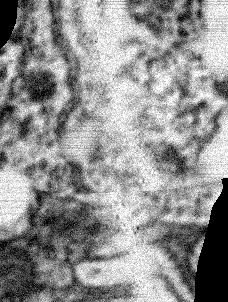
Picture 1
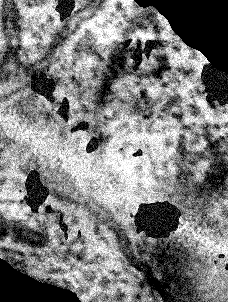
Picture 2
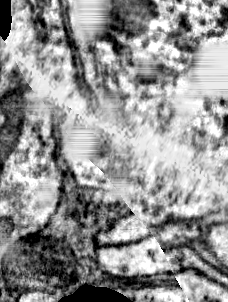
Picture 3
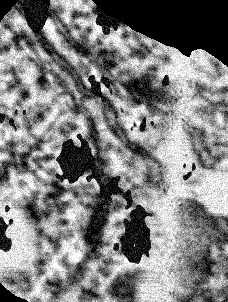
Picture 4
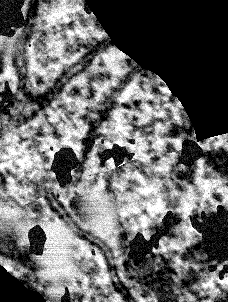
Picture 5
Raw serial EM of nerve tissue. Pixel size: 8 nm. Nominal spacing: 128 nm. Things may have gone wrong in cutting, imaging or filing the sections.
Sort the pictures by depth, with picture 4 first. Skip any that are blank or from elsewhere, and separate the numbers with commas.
4, 1, 3, 5, 2

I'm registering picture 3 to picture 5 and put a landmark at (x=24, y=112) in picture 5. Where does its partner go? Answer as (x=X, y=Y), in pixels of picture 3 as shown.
(x=160, y=230)

